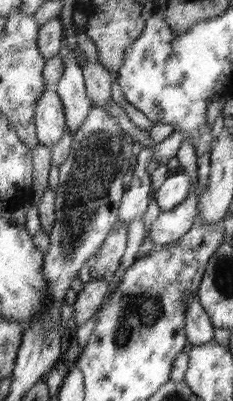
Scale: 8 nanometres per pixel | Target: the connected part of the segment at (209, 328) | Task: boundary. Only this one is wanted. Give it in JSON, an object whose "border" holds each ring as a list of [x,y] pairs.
{"border":[[[197,295],[186,301],[184,330],[186,330],[190,346],[204,345],[204,343],[210,343],[210,341],[214,340],[214,324],[198,301]]]}

